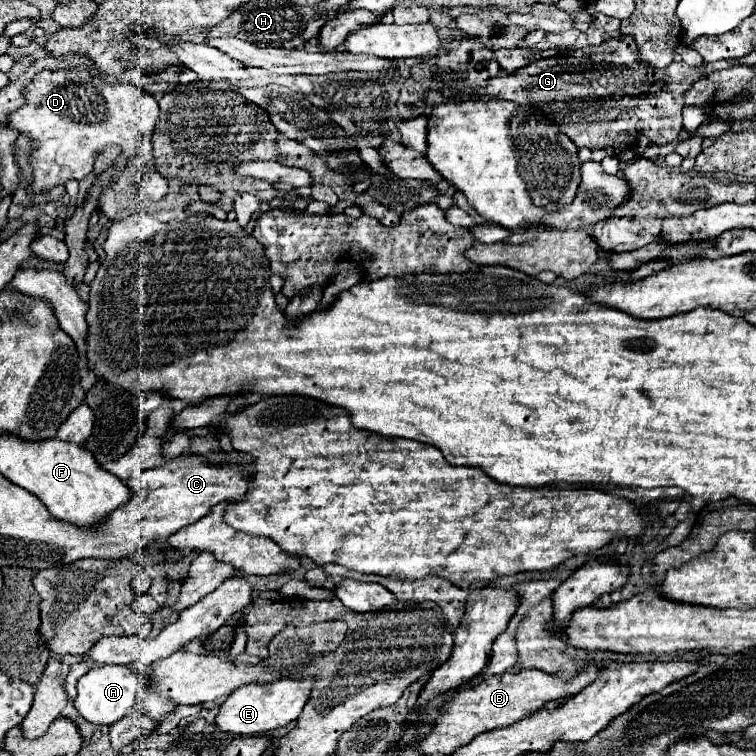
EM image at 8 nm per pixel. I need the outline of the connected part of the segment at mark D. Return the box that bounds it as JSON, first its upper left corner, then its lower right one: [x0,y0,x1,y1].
[9,67,167,201]

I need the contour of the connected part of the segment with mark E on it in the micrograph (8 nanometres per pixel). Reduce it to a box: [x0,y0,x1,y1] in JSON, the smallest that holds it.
[215,677,311,735]

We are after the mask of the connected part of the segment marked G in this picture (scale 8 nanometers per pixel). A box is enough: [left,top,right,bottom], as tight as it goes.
[481,35,713,161]

